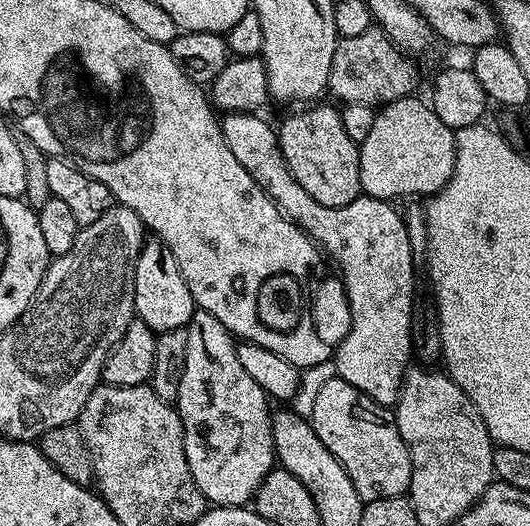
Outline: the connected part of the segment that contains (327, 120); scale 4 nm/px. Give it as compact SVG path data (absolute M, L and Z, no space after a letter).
M313 103L308 107L298 108L301 109L298 113L287 114L277 129L277 142L291 175L295 175L295 183L299 183L299 187L303 187L303 191L307 191L307 195L311 195L315 203L323 203L323 207L343 207L362 196L359 181L359 142L347 135L340 108L332 109L329 105L321 104Z

